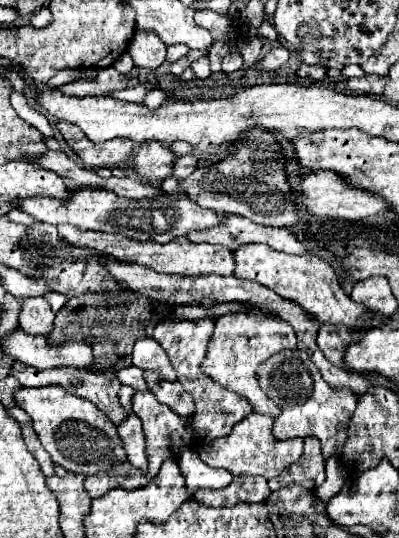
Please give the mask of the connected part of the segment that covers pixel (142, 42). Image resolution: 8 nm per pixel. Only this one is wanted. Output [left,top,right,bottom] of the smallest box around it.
[128,31,166,69]

